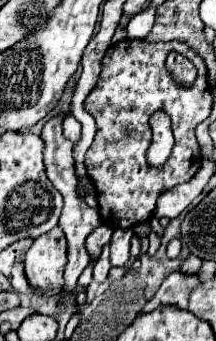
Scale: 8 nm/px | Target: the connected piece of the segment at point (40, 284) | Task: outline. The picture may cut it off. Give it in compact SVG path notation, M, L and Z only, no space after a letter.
M57 226L55 230L35 238L31 248L25 254L23 264L25 264L27 282L31 284L33 290L43 292L43 296L57 296L65 286L63 272L65 272L65 264L67 264L67 240L65 240L63 230L59 230L59 226Z

